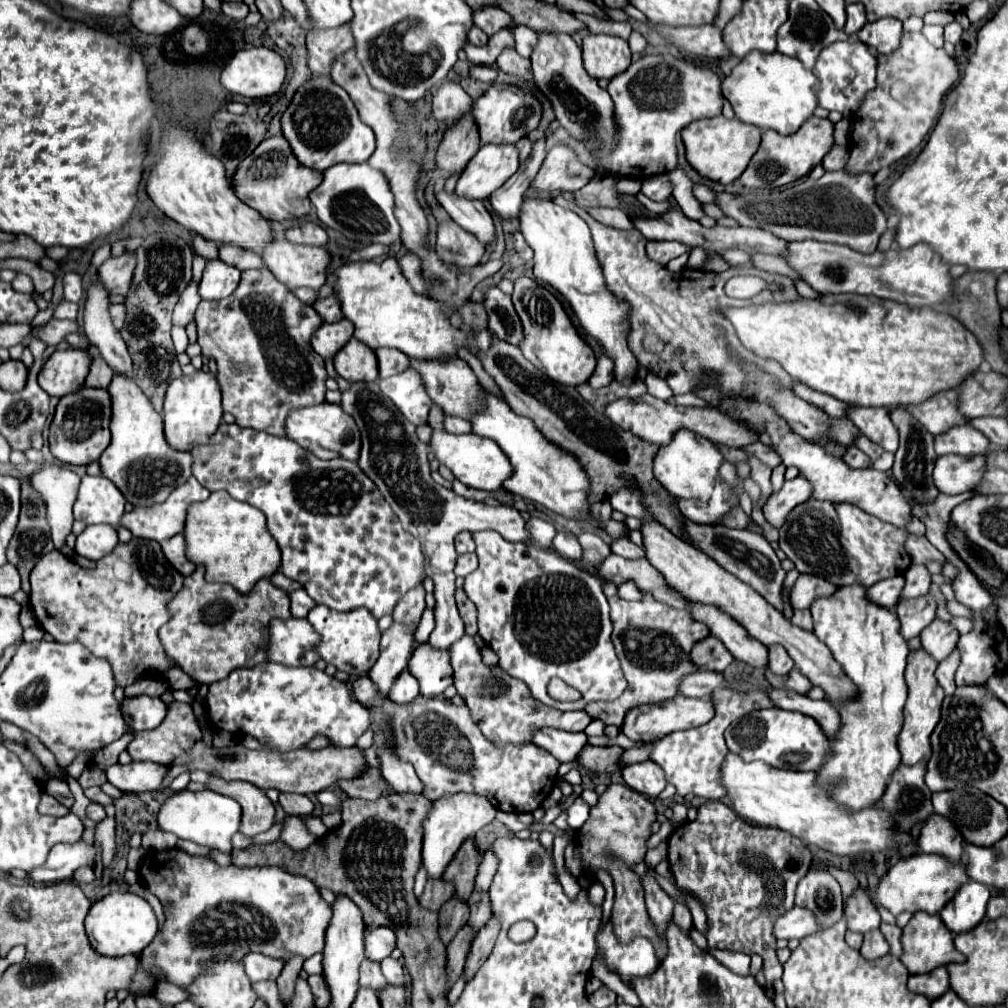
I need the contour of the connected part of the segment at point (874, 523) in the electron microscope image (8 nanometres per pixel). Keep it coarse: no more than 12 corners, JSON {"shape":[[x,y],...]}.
{"shape":[[809,499],[779,529],[799,573],[835,587],[907,571],[907,529]]}

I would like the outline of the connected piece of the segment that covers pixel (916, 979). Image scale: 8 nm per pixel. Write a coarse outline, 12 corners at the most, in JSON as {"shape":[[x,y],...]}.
{"shape":[[945,967],[911,975],[907,989],[931,1001],[949,989]]}

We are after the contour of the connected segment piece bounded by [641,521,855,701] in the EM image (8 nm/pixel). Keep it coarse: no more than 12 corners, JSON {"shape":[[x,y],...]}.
{"shape":[[657,521],[649,563],[687,599],[723,609],[767,647],[781,643],[829,701],[847,701],[827,645]]}

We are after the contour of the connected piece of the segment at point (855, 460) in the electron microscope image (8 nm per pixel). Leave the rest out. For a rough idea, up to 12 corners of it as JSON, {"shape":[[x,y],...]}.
{"shape":[[849,447],[845,459],[849,467],[869,467],[867,455],[857,447]]}

